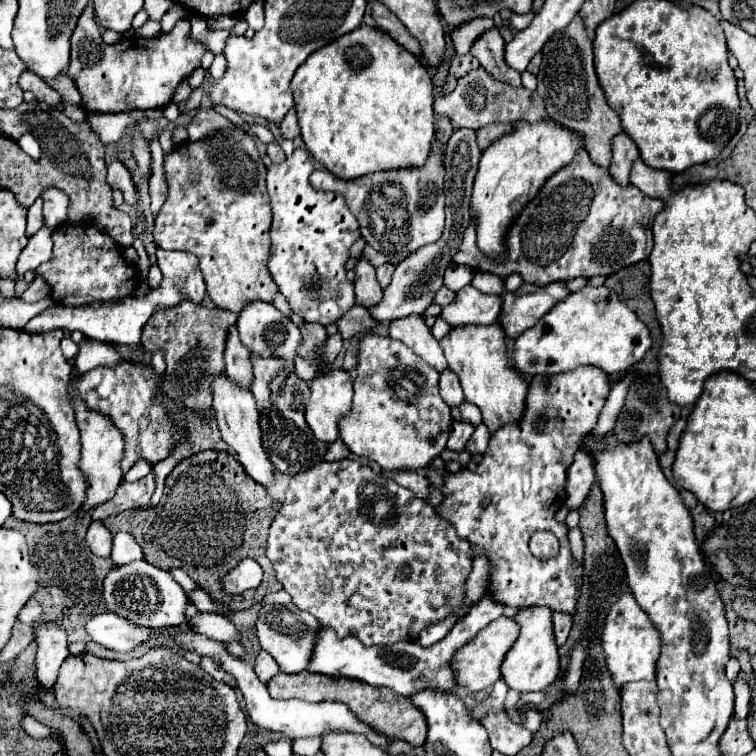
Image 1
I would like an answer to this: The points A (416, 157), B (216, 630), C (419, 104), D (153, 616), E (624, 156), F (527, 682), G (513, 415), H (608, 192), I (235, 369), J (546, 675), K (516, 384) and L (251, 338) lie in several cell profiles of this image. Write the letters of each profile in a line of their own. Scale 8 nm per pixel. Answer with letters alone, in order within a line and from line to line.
A C
B
D
E
F J
G K
H
I
L

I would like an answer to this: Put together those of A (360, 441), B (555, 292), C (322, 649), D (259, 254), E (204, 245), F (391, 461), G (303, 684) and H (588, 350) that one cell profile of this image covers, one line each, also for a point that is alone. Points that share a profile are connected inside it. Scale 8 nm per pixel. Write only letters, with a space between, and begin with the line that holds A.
A F
B
C
D E
G
H

